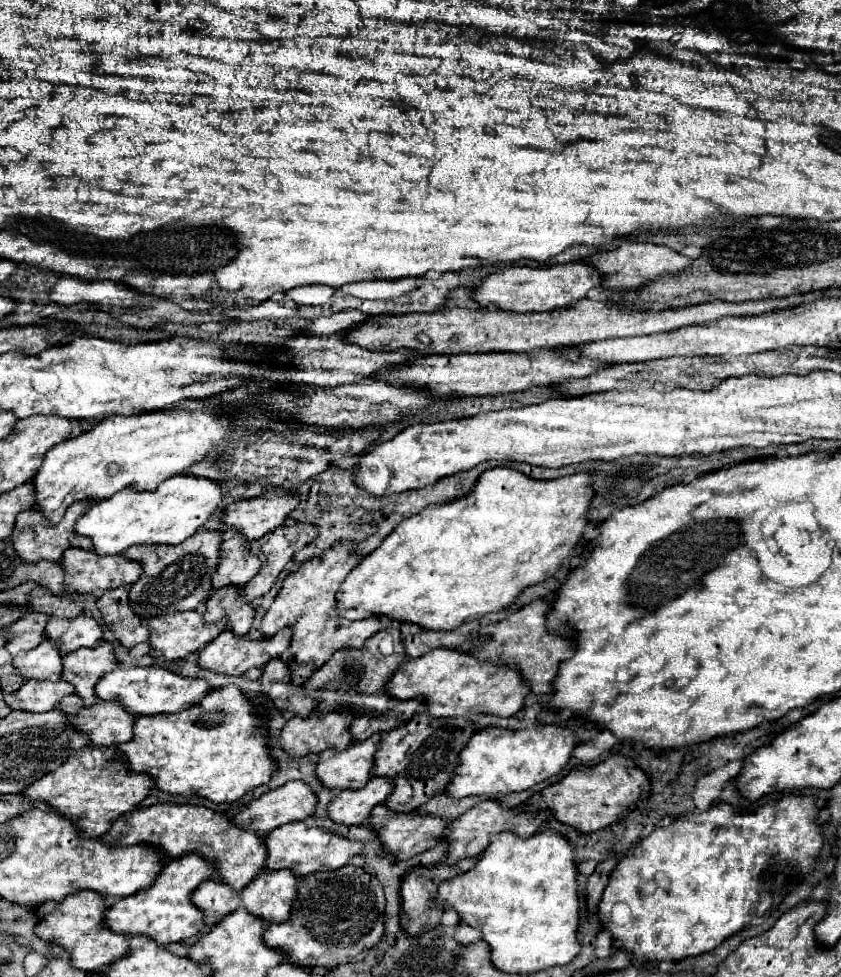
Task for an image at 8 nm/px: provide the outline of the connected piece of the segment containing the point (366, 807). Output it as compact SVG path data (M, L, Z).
M375 776L361 790L339 792L327 806L327 816L337 824L357 826L369 818L373 806L385 802L385 796L389 796L391 790L393 790L391 780Z

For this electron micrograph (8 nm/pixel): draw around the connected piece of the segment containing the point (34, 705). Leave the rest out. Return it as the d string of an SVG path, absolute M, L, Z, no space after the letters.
M25 682L15 694L5 694L5 702L11 710L25 712L49 712L67 694L73 694L73 686L67 682Z

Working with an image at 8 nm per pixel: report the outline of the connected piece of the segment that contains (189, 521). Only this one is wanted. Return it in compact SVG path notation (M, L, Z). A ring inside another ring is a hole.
M173 476L161 482L151 492L135 492L131 488L117 492L115 496L101 500L89 508L73 526L73 532L87 536L93 542L93 552L99 556L121 554L129 546L137 544L181 544L201 528L207 518L219 508L223 500L221 486L207 478Z

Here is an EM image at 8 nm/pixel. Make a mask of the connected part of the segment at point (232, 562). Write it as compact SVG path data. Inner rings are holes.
M235 534L235 538L221 544L221 564L217 564L217 572L213 572L213 590L243 586L257 574L259 568L261 560L251 556L247 552L247 542L241 534Z

